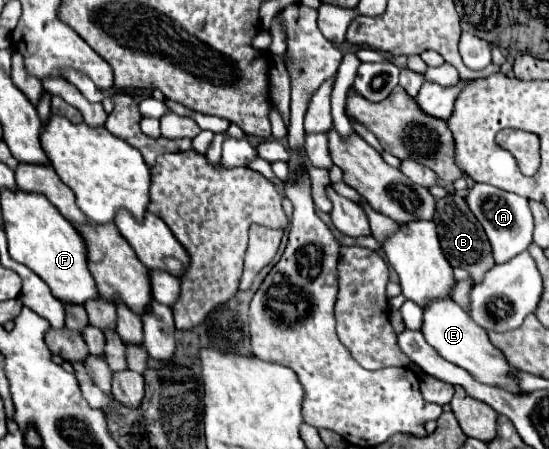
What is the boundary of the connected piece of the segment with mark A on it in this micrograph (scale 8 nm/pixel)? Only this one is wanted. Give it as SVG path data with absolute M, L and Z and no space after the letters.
M475 184L467 196L467 204L491 242L495 264L509 262L519 252L527 250L527 246L533 242L533 216L531 216L527 198L515 196L511 192L503 192L499 188L487 186L487 184Z

